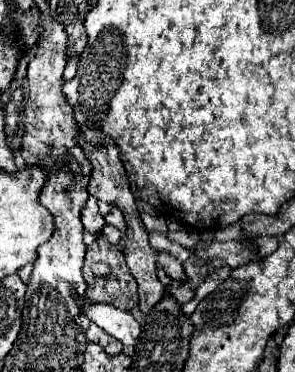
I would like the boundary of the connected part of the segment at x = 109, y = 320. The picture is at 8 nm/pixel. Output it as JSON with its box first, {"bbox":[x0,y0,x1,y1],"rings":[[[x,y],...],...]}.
{"bbox":[75,296,141,346],"rings":[[[75,296],[75,300],[81,306],[81,312],[87,314],[87,318],[95,322],[99,328],[103,328],[107,334],[111,334],[125,346],[133,346],[137,342],[141,326],[129,312],[115,308],[113,304],[87,304],[85,296],[83,298]]]}

